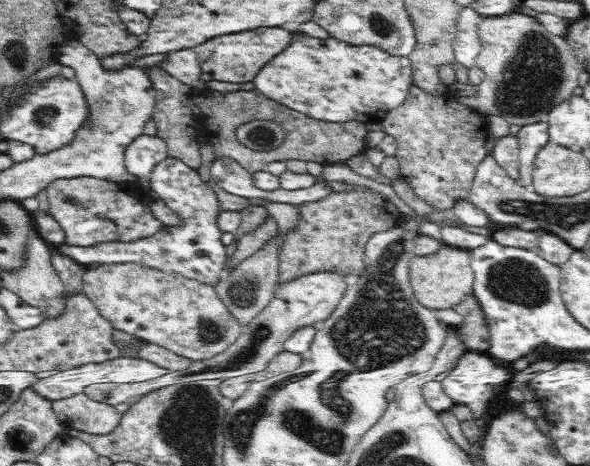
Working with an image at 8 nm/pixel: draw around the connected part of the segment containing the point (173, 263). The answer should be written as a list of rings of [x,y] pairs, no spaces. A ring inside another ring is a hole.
[[[169,155],[154,167],[148,190],[152,197],[162,200],[176,214],[179,225],[164,226],[149,238],[129,243],[109,241],[91,247],[68,246],[63,243],[54,247],[84,267],[92,263],[138,263],[215,287],[219,277],[225,273],[227,261],[227,245],[222,242],[223,231],[218,226],[218,217],[223,210],[215,190],[209,186],[208,181],[201,178],[197,169],[193,170],[180,159]]]

